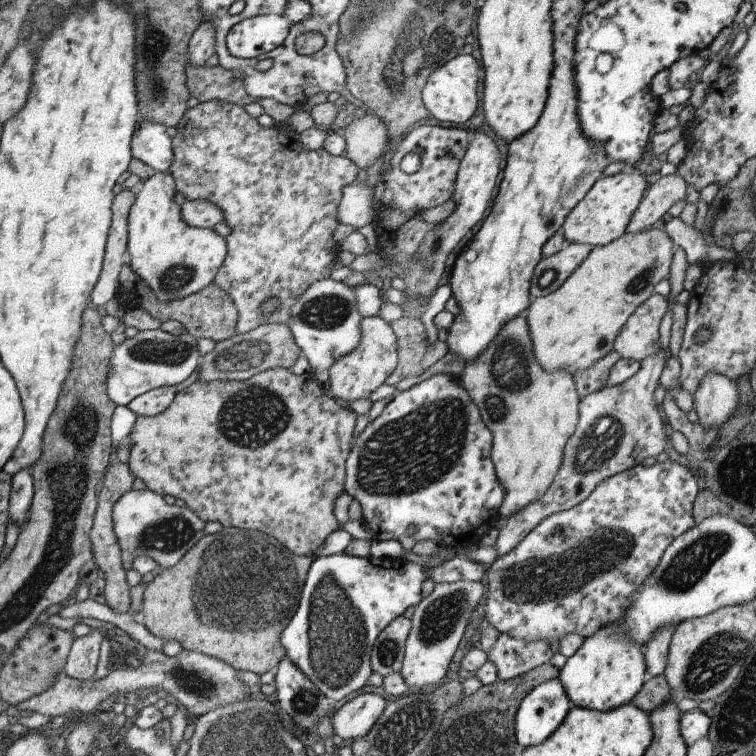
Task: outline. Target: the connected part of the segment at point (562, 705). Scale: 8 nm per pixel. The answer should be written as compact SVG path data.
M551 678L551 680L541 682L541 684L531 688L519 702L514 717L514 740L516 744L525 750L529 746L537 746L537 744L545 742L557 730L557 726L563 722L563 718L567 716L571 705L559 678Z

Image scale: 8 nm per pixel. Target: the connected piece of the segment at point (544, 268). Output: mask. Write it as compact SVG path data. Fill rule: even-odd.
M565 243L559 252L547 258L541 257L535 264L529 280L530 295L537 298L555 292L573 274L573 270L587 258L591 250L589 244Z

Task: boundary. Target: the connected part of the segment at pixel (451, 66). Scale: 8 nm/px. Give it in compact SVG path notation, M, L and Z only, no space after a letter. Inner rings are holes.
M458 54L435 68L429 80L422 87L421 101L429 116L437 122L451 122L451 124L464 124L477 108L477 80L481 77L479 64L473 56Z

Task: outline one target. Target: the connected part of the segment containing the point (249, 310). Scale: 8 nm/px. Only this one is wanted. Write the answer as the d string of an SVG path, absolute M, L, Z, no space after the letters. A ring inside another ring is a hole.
M211 100L211 102L198 103L194 108L185 110L181 120L175 127L176 133L171 140L171 147L173 150L173 162L169 166L168 174L173 178L175 191L185 201L193 201L194 199L207 200L212 204L215 204L221 212L223 212L223 223L229 226L229 235L224 238L226 254L221 267L215 274L215 279L212 284L217 284L229 299L232 300L237 310L237 323L235 326L235 333L244 334L257 326L266 323L285 323L287 316L289 316L289 306L293 304L293 300L297 296L301 296L305 292L305 288L309 284L313 284L317 280L323 278L330 278L331 270L337 268L338 262L336 257L338 256L337 242L333 240L333 230L337 228L337 224L340 224L337 220L337 204L341 200L341 192L347 185L352 185L354 181L360 177L360 171L357 166L348 160L345 154L342 155L329 155L325 150L319 148L309 152L309 150L303 150L301 144L299 144L298 134L290 129L283 129L281 126L273 126L272 128L263 128L257 123L255 118L251 118L245 108L241 106L235 106L231 102L221 102L221 100ZM276 298L278 300L275 309L270 313L264 313L260 310L260 305L267 301L267 299Z

